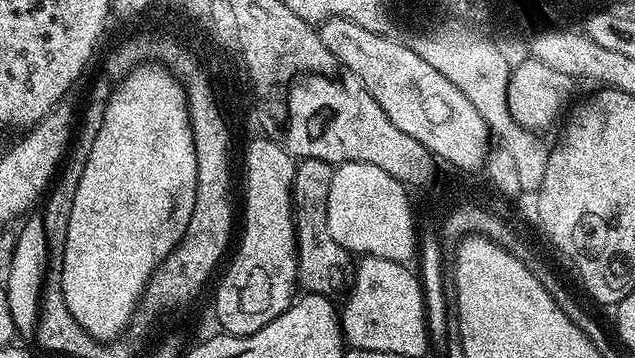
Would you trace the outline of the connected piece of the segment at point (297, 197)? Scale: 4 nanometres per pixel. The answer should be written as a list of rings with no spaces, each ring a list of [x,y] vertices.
[[[309,157],[296,161],[292,184],[292,225],[296,228],[296,280],[304,291],[332,291],[344,281],[344,272],[353,264],[353,254],[338,245],[327,227],[330,183],[333,166]]]

